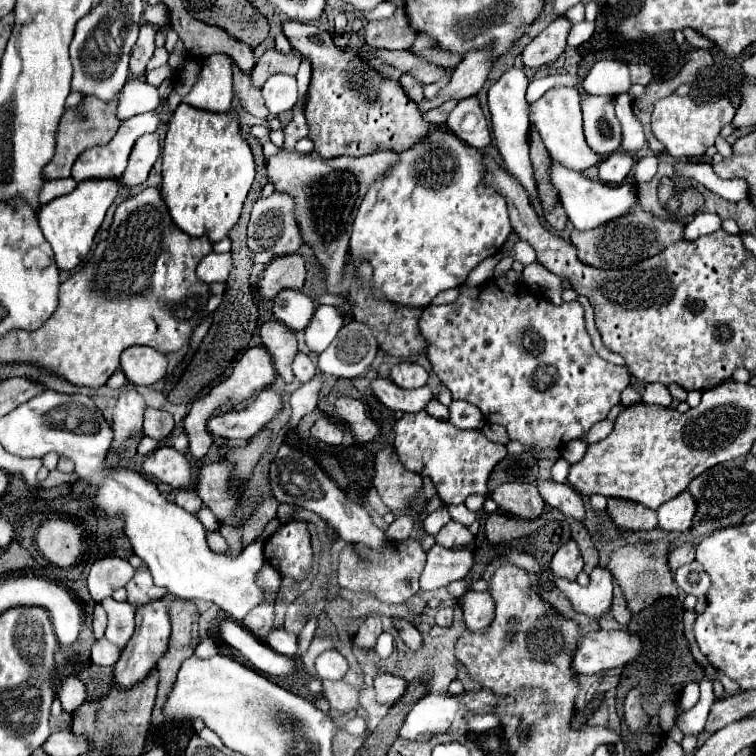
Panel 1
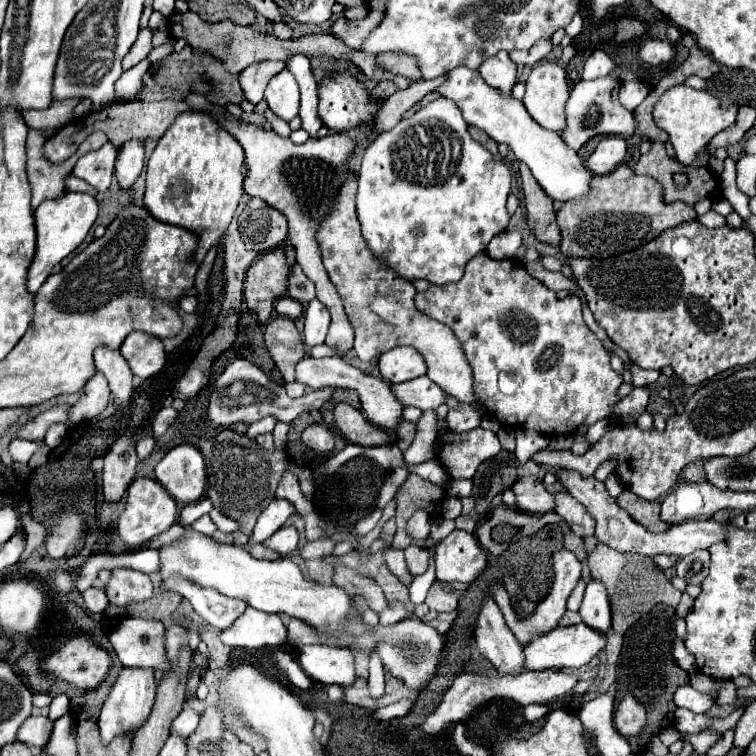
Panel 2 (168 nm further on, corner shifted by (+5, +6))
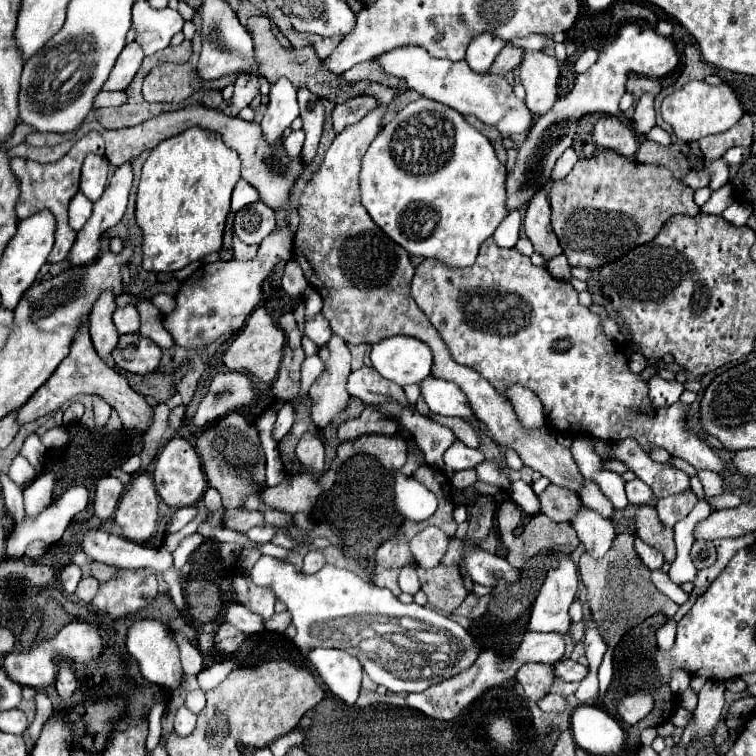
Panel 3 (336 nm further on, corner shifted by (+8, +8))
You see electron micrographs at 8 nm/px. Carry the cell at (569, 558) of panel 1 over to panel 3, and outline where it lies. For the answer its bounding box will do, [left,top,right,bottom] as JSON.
[527,552,577,632]

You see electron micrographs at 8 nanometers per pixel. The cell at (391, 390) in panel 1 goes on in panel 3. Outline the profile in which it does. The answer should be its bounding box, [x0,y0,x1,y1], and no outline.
[421,376,475,418]

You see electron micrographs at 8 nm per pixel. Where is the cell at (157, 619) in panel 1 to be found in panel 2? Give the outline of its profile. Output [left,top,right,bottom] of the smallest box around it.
[98,668,156,746]

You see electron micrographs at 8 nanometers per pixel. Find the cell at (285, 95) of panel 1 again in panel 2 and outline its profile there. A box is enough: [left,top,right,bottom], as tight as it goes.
[266,68,300,122]

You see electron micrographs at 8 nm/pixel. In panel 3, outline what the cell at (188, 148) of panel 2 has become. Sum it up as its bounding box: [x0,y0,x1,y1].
[135,126,241,272]

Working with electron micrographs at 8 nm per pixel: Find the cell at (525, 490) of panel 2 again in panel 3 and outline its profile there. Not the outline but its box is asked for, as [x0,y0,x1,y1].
[537,484,581,522]

